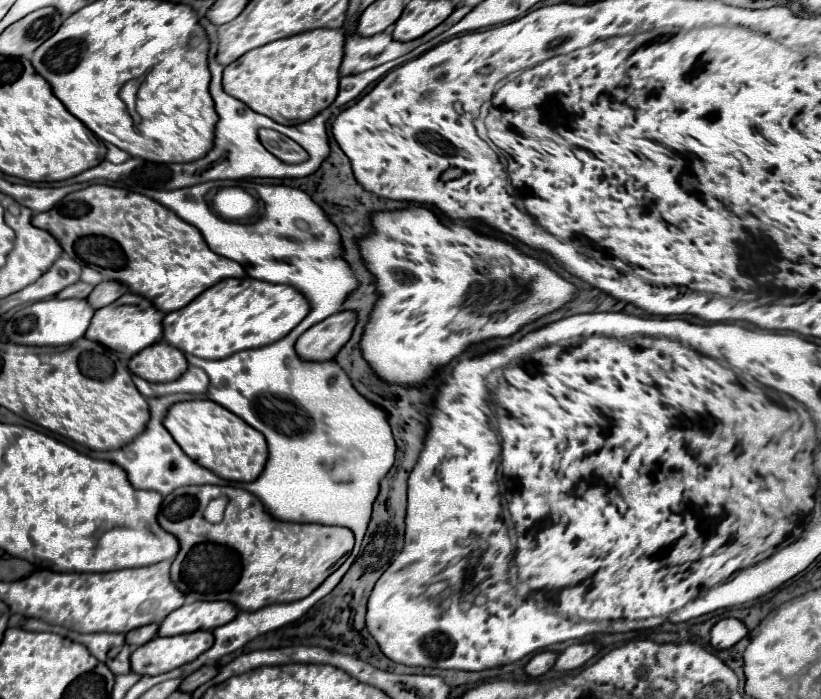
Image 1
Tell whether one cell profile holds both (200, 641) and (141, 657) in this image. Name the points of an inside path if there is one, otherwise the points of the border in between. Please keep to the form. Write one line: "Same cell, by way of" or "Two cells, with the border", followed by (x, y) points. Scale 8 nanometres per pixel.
Same cell, by way of (173, 650)

